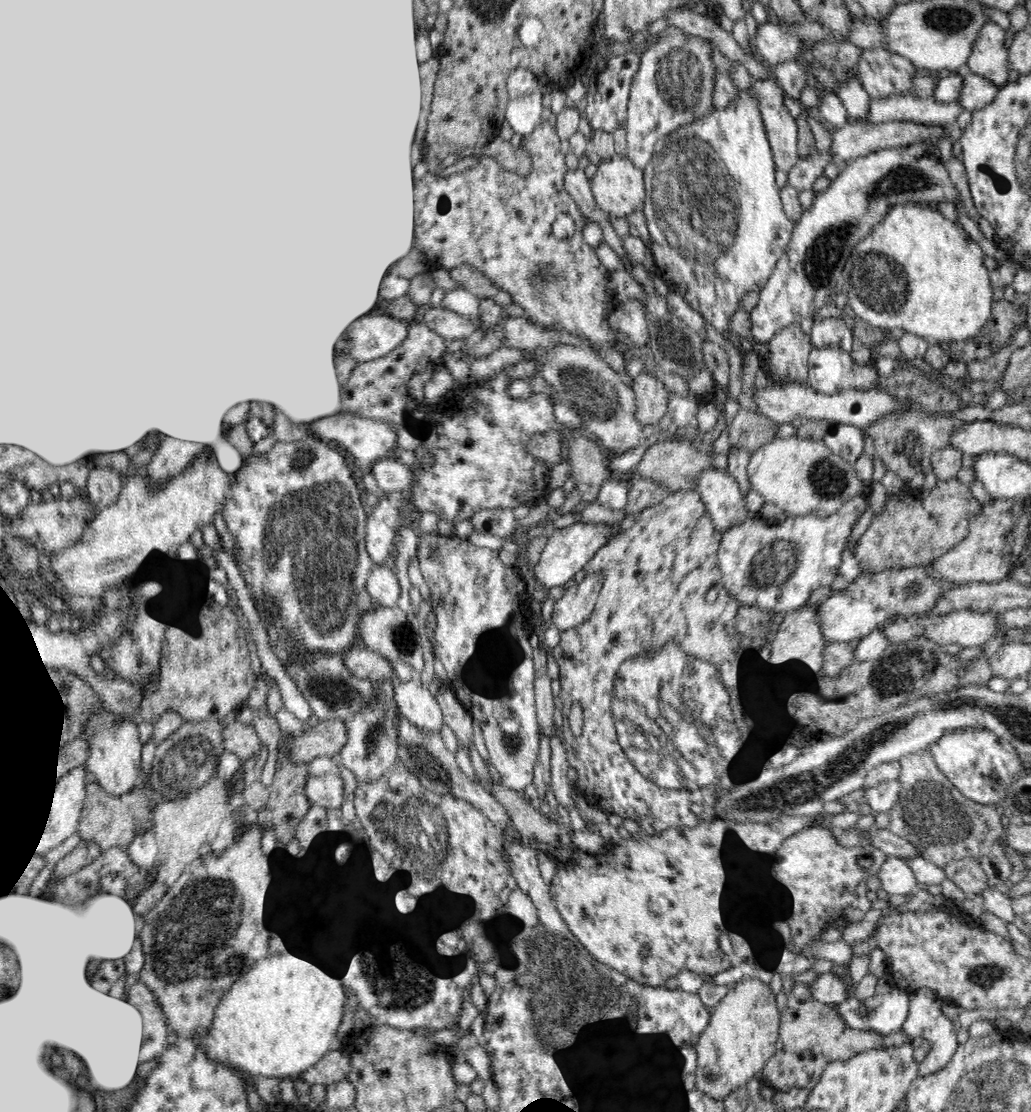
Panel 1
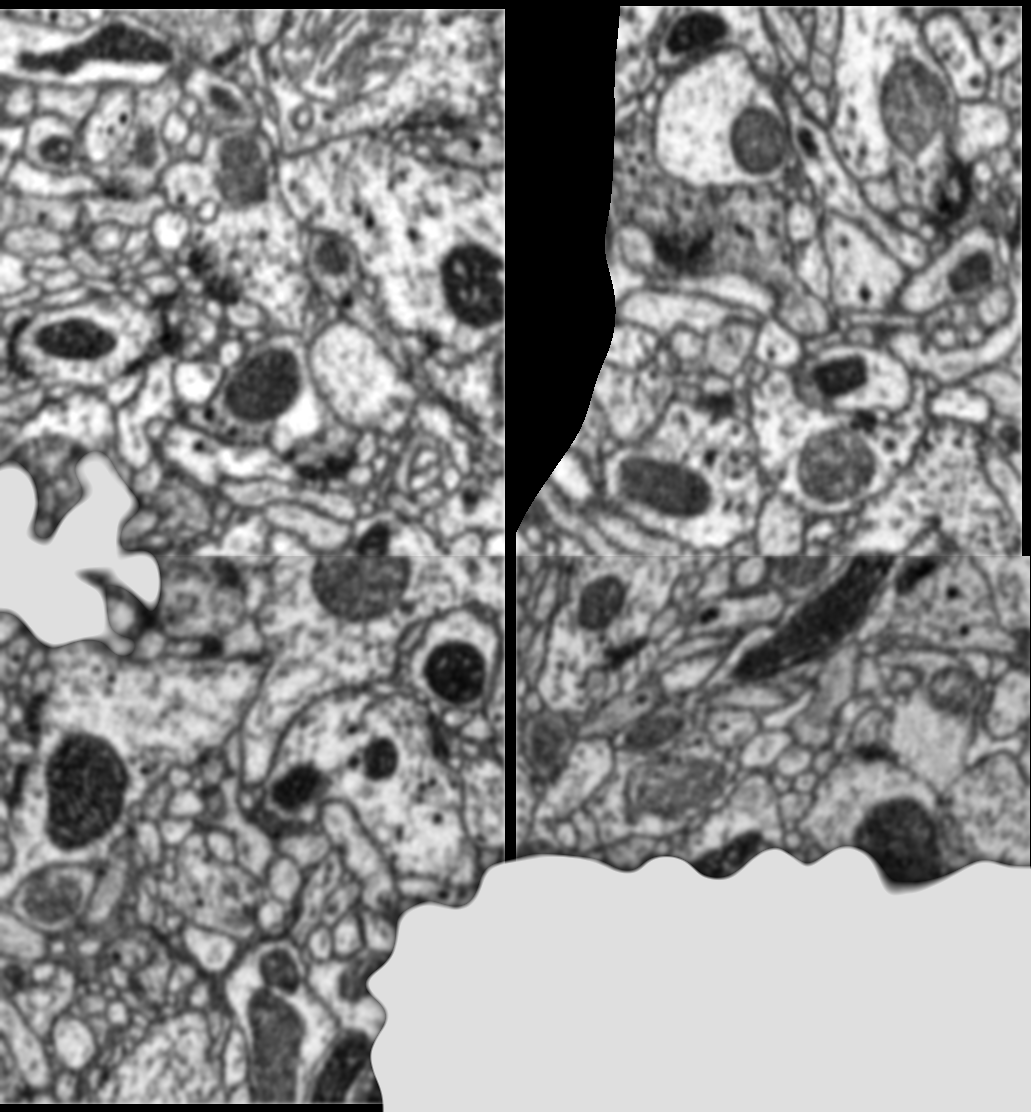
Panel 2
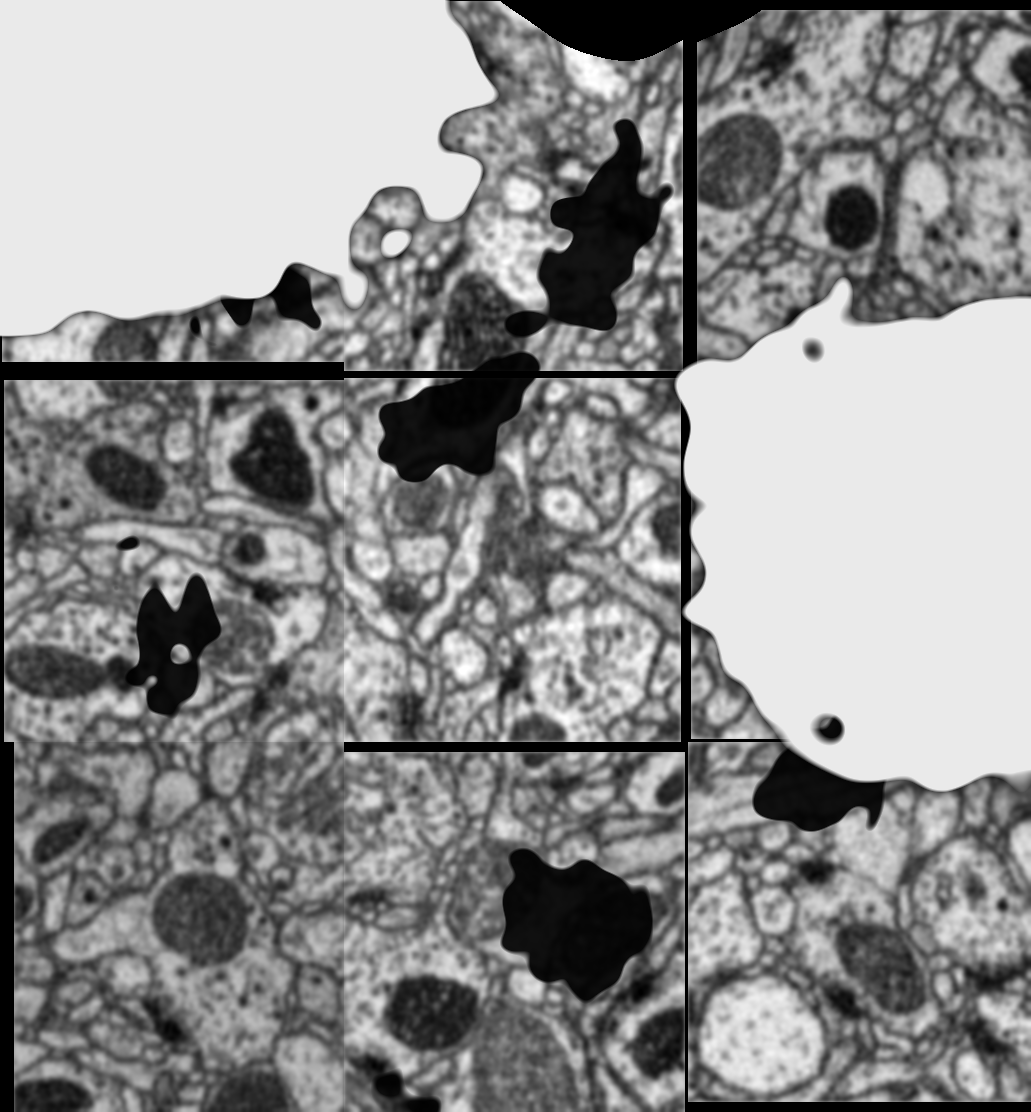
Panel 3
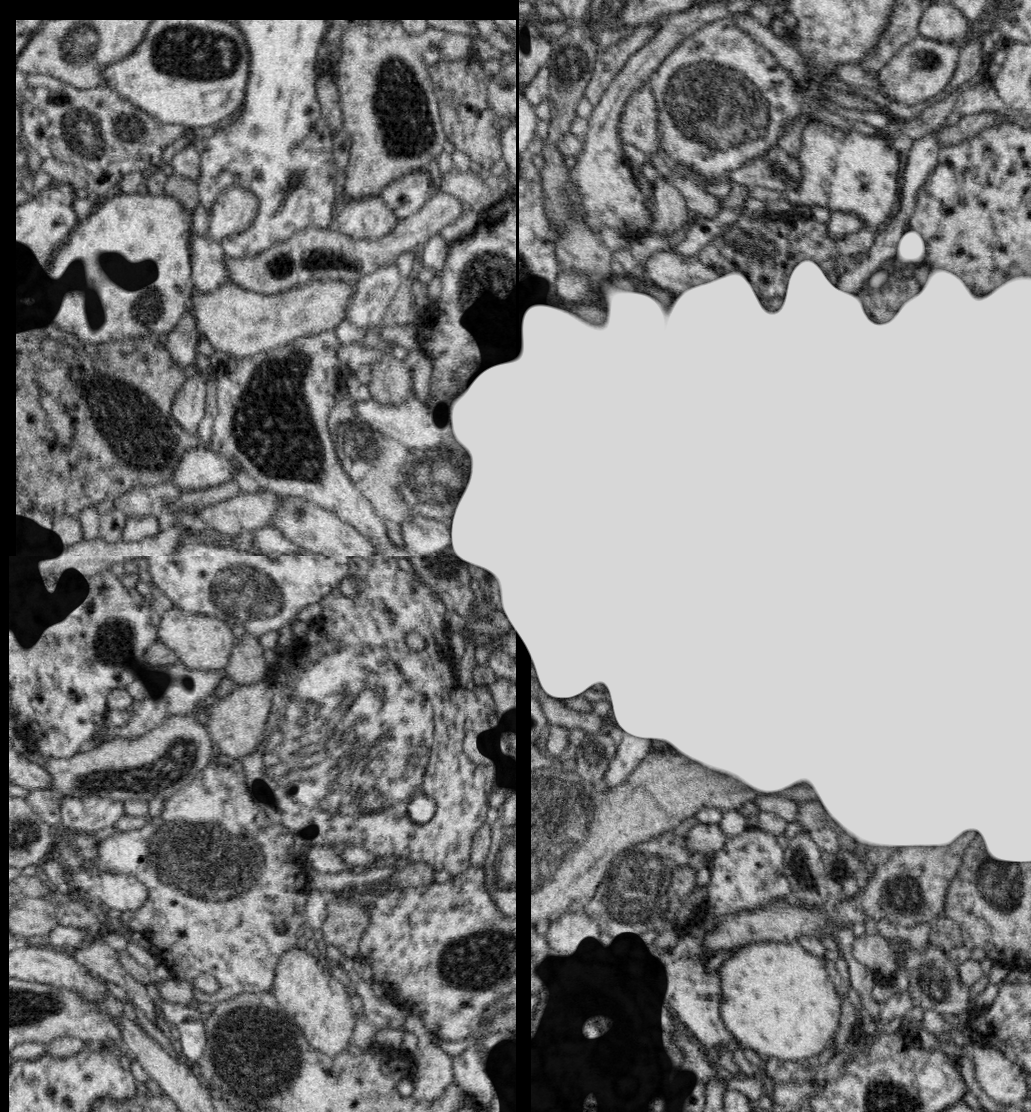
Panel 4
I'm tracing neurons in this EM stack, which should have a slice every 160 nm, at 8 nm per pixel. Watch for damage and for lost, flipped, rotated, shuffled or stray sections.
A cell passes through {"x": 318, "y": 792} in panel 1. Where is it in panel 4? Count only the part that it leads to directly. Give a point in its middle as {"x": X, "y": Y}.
{"x": 707, "y": 838}

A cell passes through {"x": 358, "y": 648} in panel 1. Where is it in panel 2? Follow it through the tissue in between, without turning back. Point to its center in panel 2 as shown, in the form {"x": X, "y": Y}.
{"x": 690, "y": 647}

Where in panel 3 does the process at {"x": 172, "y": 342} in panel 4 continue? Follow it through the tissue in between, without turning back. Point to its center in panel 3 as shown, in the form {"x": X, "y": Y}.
{"x": 171, "y": 352}

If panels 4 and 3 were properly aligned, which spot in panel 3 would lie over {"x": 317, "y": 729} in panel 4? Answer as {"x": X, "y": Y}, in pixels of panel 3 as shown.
{"x": 285, "y": 772}

